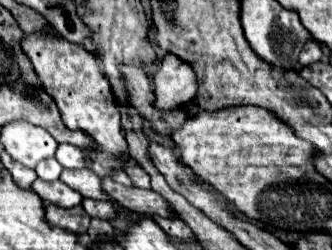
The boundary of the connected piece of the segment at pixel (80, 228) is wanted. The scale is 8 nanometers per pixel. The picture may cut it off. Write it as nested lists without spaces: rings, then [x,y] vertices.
[[[48,204],[46,206],[46,220],[50,224],[68,228],[76,234],[84,234],[88,230],[88,224],[90,224],[90,216],[82,210],[82,206],[74,206],[70,210],[64,210],[64,208],[58,208],[54,204]]]

